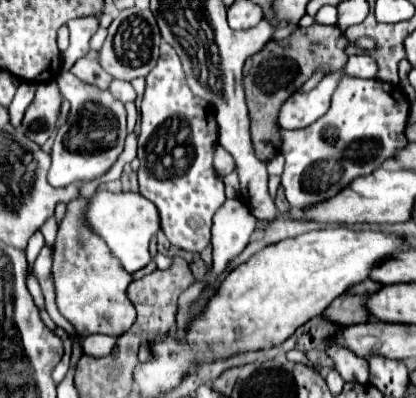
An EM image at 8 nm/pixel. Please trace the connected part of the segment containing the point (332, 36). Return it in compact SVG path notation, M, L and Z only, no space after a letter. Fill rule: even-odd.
M312 24L308 28L298 28L288 40L272 40L268 42L258 54L254 54L254 70L246 80L244 80L244 90L246 90L246 104L250 110L250 130L252 130L252 144L262 162L272 160L274 156L280 154L282 146L282 136L280 136L280 126L278 126L278 112L282 104L296 92L300 86L312 76L316 68L324 68L326 72L336 72L340 70L346 60L346 38L340 32L338 26L320 26Z

